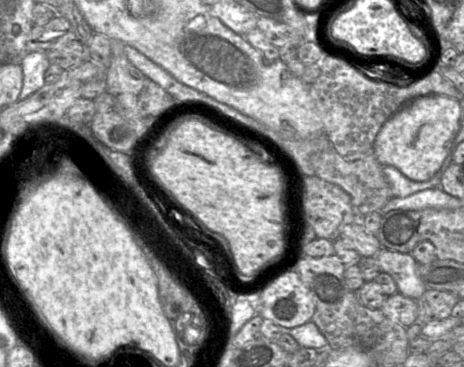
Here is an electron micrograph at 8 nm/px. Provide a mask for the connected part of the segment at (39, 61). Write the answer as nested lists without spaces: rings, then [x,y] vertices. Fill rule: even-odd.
[[[30,52],[18,60],[23,70],[23,86],[18,100],[24,100],[31,94],[42,88],[44,74],[50,62],[46,52]]]

